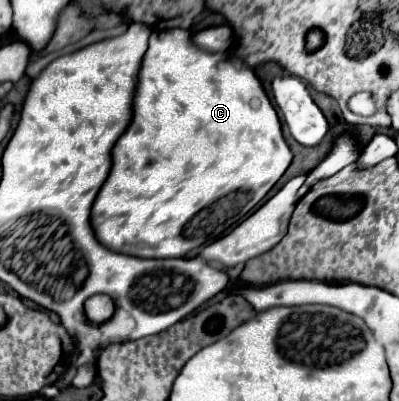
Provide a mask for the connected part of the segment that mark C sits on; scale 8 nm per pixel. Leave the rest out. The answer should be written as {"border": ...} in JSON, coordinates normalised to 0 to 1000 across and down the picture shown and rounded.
{"border":[[[426,70],[426,75],[386,75],[376,90],[371,125],[356,145],[356,165],[346,180],[346,209],[336,229],[336,264],[331,264],[331,304],[316,329],[296,344],[281,369],[281,419],[276,434],[251,469],[236,514],[231,514],[231,569],[241,579],[241,599],[266,613],[271,623],[341,638],[341,643],[456,643],[476,623],[501,618],[516,603],[536,603],[566,584],[576,584],[602,554],[612,554],[647,504],[687,469],[687,459],[712,439],[722,414],[732,409],[732,379],[707,339],[702,294],[667,239],[652,200],[632,180],[632,170],[586,140],[561,140],[561,130],[521,130],[486,110],[481,80],[461,70]]]}

